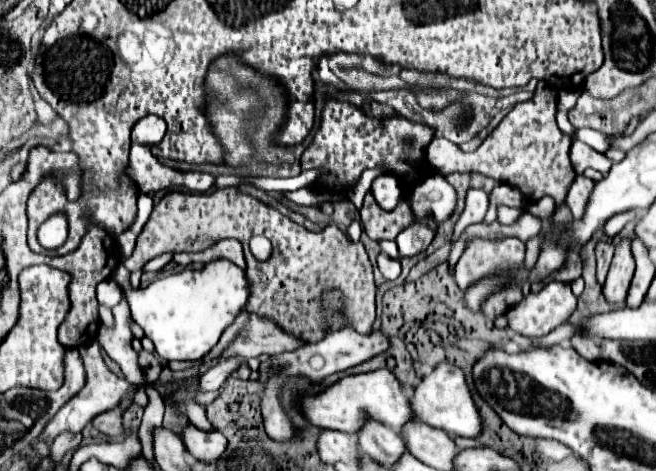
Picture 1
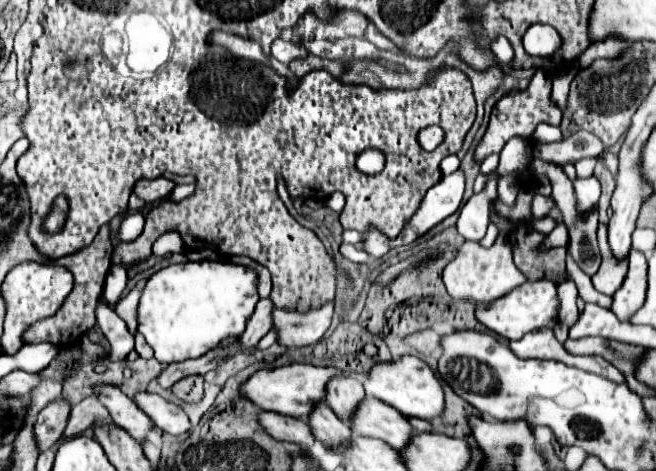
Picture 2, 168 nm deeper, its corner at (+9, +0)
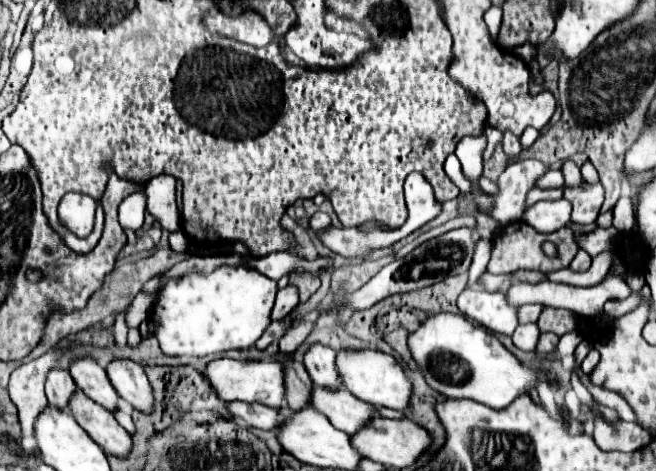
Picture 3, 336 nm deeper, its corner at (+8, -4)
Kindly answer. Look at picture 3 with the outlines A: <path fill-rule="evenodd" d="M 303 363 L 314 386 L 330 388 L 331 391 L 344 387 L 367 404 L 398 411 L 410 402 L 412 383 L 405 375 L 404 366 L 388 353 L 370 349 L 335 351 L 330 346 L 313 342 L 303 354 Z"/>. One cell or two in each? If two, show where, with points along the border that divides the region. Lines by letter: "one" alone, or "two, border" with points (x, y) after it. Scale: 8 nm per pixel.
A: two, border (337, 351), (335, 354), (335, 365), (337, 376), (343, 386)

